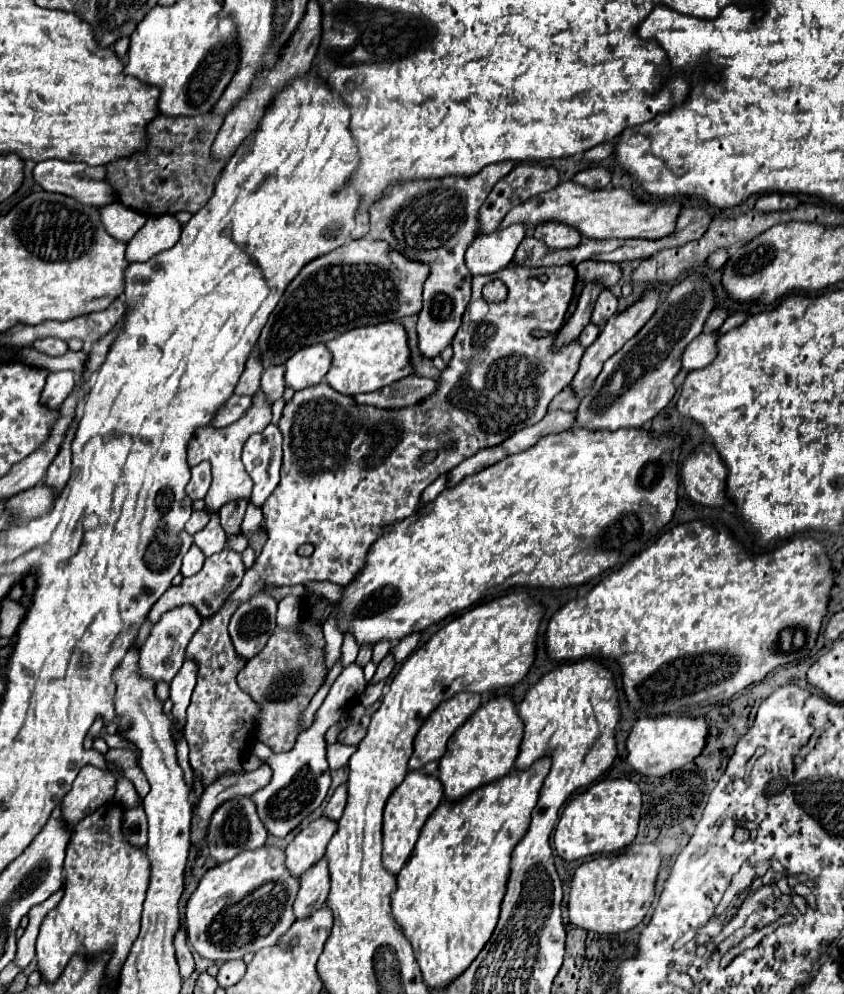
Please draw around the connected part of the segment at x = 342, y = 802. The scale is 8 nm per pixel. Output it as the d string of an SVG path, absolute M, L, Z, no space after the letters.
M340 784L332 798L328 800L326 808L324 808L324 816L328 816L330 820L340 820L342 812L344 812L344 806L346 806L346 784Z

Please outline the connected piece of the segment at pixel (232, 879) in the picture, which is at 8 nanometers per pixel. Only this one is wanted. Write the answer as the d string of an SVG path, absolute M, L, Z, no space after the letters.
M264 844L258 850L240 852L232 860L216 864L202 876L186 902L188 940L202 958L226 962L242 958L246 952L258 952L264 946L276 946L296 918L306 918L324 906L330 888L326 858L308 868L300 880L290 876L284 858L284 850Z

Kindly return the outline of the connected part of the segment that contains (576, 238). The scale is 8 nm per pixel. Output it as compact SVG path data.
M538 224L538 228L534 228L534 238L542 240L544 244L548 244L550 248L574 248L580 242L580 234L574 232L574 228L566 228L566 224Z

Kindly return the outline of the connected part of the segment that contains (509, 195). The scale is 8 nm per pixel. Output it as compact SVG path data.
M516 164L516 168L496 182L480 208L480 232L494 232L512 206L526 198L558 186L558 170L542 164Z

